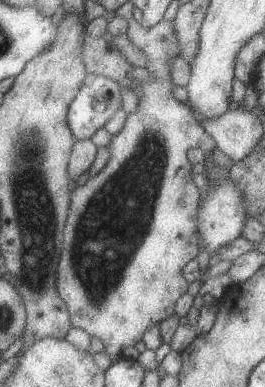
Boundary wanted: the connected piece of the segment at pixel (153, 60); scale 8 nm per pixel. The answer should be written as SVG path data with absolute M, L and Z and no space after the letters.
M126 16L128 20L125 35L128 40L137 46L147 58L147 66L152 74L153 79L149 79L146 83L141 82L139 90L136 92L138 98L137 109L127 114L122 129L115 135L111 135L109 140L109 159L100 172L97 172L93 177L87 179L82 186L72 185L71 201L67 210L66 222L63 228L63 243L61 244L61 253L56 269L55 289L56 294L64 301L66 305L69 321L71 326L81 328L90 337L96 336L102 344L104 344L103 351L108 354L112 362L122 357L121 350L127 346L134 346L143 335L143 332L150 327L156 326L160 321L163 321L168 315L175 310L175 302L180 298L181 294L186 293L187 283L182 277L182 266L188 260L196 257L197 254L197 203L201 196L200 189L194 185L192 181L192 163L187 159L187 150L192 147L201 146L205 143L208 147L212 147L214 140L202 128L201 124L195 119L191 113L189 106L186 103L174 99L170 92L170 87L174 85L170 80L170 66L173 58L179 55L179 44L177 43L172 23L162 19L156 24L148 26L140 26L132 16Z

